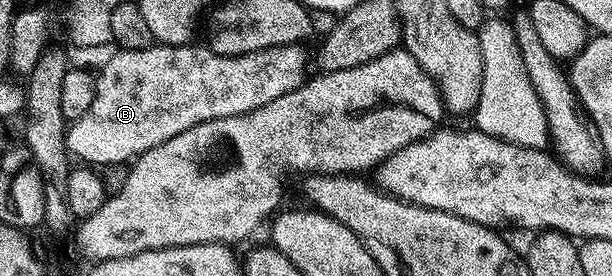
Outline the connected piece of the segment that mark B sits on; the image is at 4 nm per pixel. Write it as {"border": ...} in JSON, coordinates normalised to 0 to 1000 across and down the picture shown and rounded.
{"border":[[[252,163],[219,185],[186,181],[165,272],[162,257],[157,275],[158,319],[149,395],[111,449],[106,522],[114,565],[139,598],[209,594],[240,540],[253,540],[253,525],[266,525],[266,511],[292,496],[292,482],[299,482],[299,467],[312,467],[312,453],[379,417],[400,417],[433,388],[449,366],[449,351],[462,351],[462,337],[475,337],[495,297],[492,254],[498,243],[498,185],[492,163],[438,170],[384,207],[351,192],[338,163],[315,167]]]}

